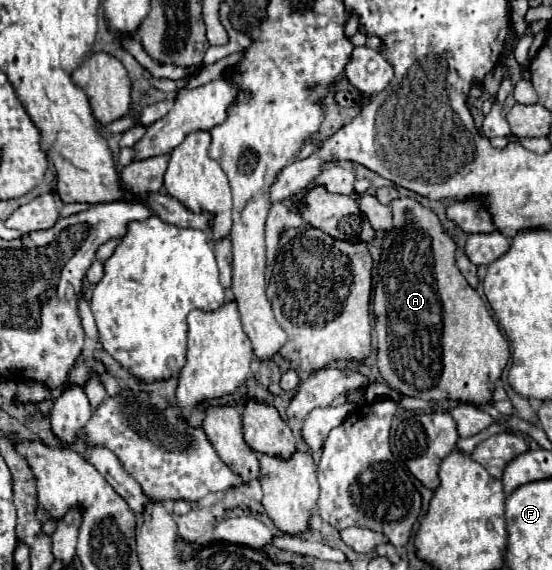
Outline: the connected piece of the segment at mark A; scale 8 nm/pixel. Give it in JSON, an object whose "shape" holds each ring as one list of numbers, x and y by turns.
{"shape":[[400,197,390,203,392,229,382,237,378,279,374,287,374,315,378,337,378,369,390,389,408,397,422,399,458,399,462,403,490,403,494,383,500,379,508,359,510,345,494,323,482,297,468,285,456,267,456,241,444,231,438,215,412,197]]}

